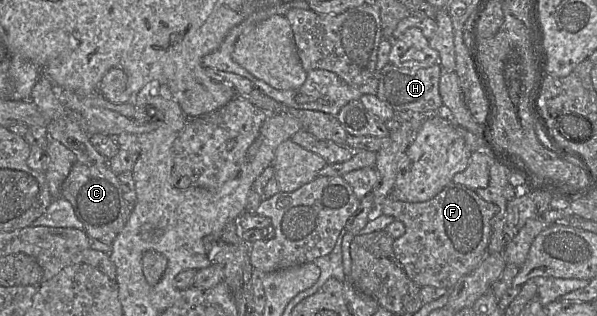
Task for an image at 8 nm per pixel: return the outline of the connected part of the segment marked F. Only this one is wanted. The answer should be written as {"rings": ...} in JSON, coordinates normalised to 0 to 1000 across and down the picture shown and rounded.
{"rings":[[[754,576],[727,627],[710,639],[677,639],[650,617],[633,671],[678,712],[678,737],[660,756],[658,794],[680,870],[704,908],[755,915],[817,804],[822,696],[836,655],[809,633],[796,601]]]}

